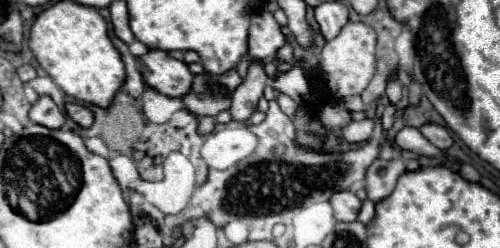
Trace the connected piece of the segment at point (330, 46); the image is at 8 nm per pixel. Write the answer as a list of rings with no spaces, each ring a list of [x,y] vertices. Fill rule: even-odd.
[[[346,23],[338,37],[332,41],[326,41],[320,55],[320,67],[324,71],[324,91],[330,97],[330,101],[338,101],[348,95],[360,95],[376,69],[376,33],[372,27],[364,23]]]

